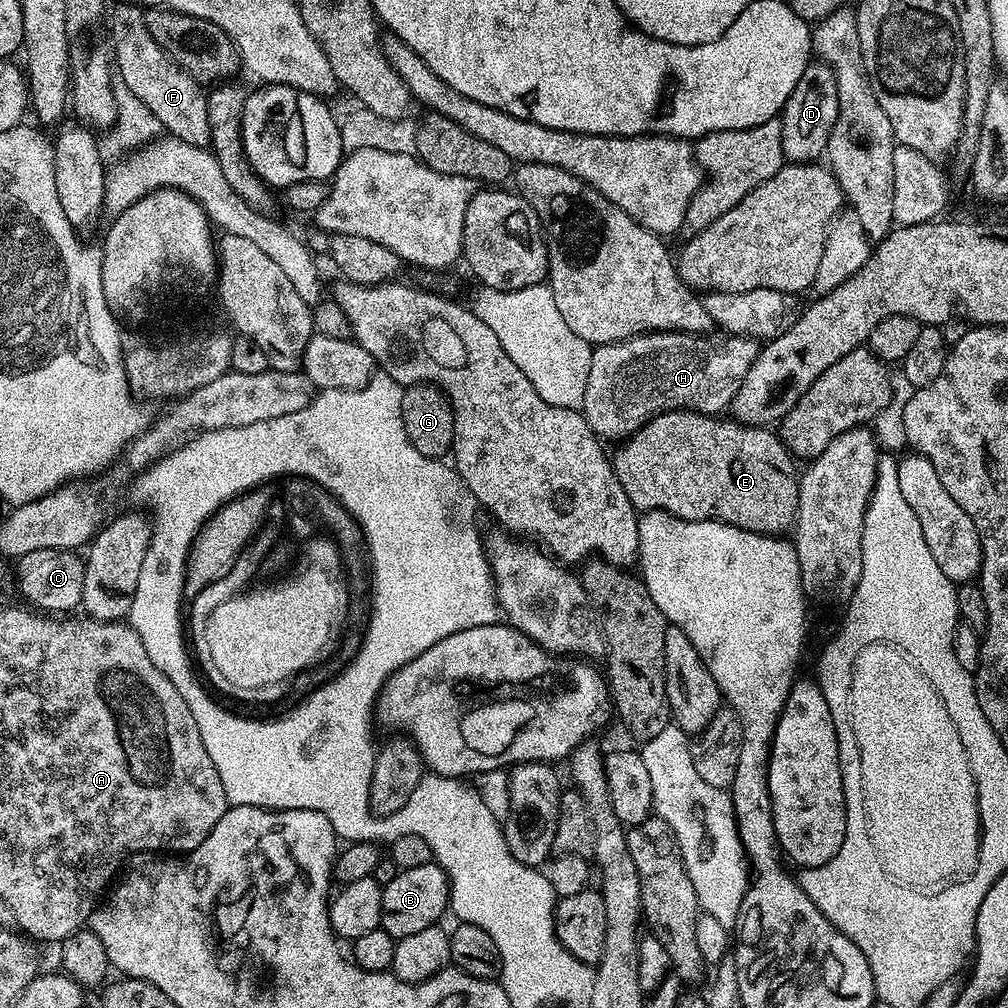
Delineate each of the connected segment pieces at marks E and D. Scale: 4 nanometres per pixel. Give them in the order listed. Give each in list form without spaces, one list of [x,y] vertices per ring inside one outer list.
[[[677,410],[674,412],[664,412],[660,416],[648,420],[637,431],[632,433],[623,441],[624,444],[615,453],[611,453],[612,469],[622,482],[622,490],[626,490],[626,498],[636,507],[637,513],[645,512],[669,512],[672,516],[677,516],[683,520],[716,520],[722,524],[733,524],[736,528],[741,528],[747,532],[762,532],[766,536],[784,534],[784,531],[791,529],[795,525],[796,517],[800,511],[800,482],[797,476],[794,457],[782,441],[779,435],[771,427],[758,424],[742,424],[738,420],[725,418],[716,414],[705,414],[702,412],[689,412],[687,410]]]
[[[813,59],[802,70],[798,86],[784,104],[778,119],[782,126],[782,154],[793,164],[810,164],[819,161],[828,151],[830,130],[838,118],[838,82],[834,82],[834,70],[823,60]]]

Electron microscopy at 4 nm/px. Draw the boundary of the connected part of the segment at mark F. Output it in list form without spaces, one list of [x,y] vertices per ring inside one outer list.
[[[120,4],[112,12],[110,52],[114,57],[119,79],[124,80],[126,86],[142,100],[169,135],[178,137],[188,145],[207,147],[211,140],[205,89],[201,81],[184,71],[166,49],[154,42],[154,34],[150,34],[150,26],[146,26],[144,13],[143,7],[135,8],[132,4]]]

